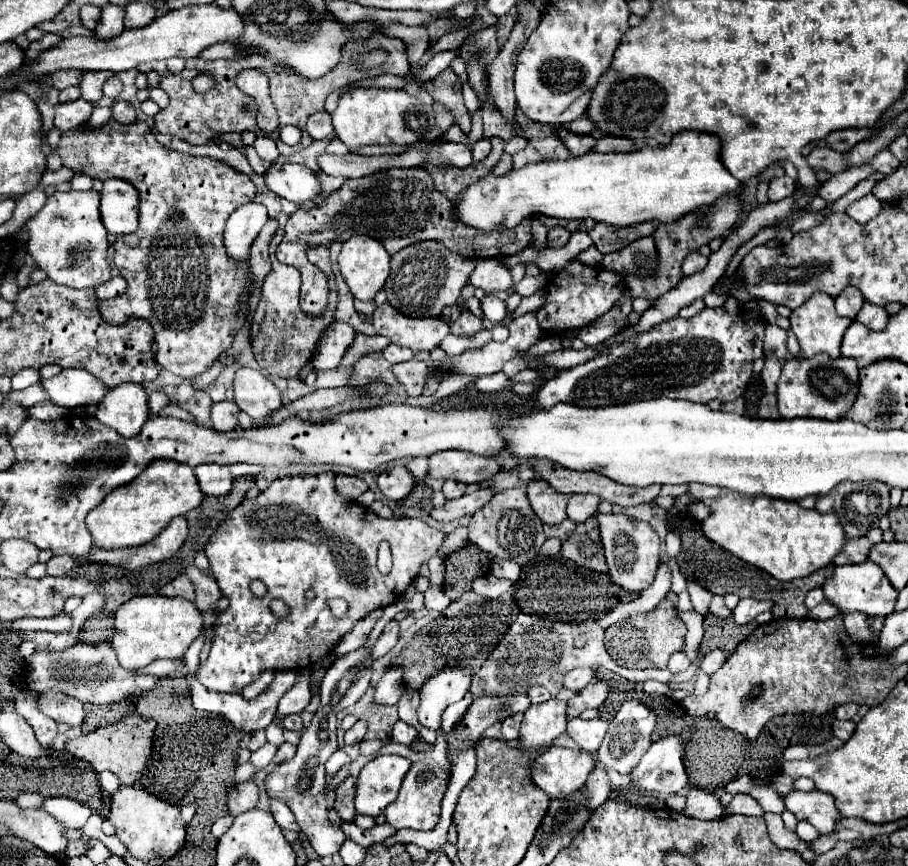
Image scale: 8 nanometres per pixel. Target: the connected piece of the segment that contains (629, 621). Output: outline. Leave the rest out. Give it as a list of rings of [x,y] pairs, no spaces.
[[[662,599],[656,609],[626,617],[606,629],[604,645],[608,655],[622,667],[630,669],[666,669],[672,653],[684,649],[686,625],[676,617],[674,605],[668,599]]]

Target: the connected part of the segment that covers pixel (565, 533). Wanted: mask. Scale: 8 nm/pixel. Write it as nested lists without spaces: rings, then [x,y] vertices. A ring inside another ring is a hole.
[[[564,519],[564,523],[554,525],[554,527],[544,525],[544,533],[546,533],[546,537],[558,537],[558,539],[566,541],[570,537],[570,533],[574,531],[574,527],[576,527],[576,523],[572,519]]]

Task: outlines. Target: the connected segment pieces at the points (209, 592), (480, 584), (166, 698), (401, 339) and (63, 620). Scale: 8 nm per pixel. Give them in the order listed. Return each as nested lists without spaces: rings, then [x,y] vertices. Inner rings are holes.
[[[196,565],[186,567],[186,575],[190,577],[190,581],[194,583],[196,589],[196,607],[202,611],[204,615],[204,625],[206,625],[206,645],[204,651],[200,653],[200,659],[204,661],[208,651],[210,651],[210,643],[212,643],[212,625],[214,625],[214,611],[212,605],[220,599],[220,591],[216,585],[216,579],[210,573],[202,573]]]
[[[486,575],[486,577],[478,577],[472,585],[472,589],[482,595],[482,597],[490,597],[490,599],[496,599],[500,597],[502,593],[510,591],[512,589],[512,581],[510,579],[498,579],[494,575]]]
[[[160,679],[158,687],[152,691],[146,691],[136,701],[136,711],[144,719],[156,721],[154,741],[152,741],[152,757],[146,763],[146,769],[142,771],[142,777],[138,781],[138,787],[146,789],[148,793],[160,797],[162,801],[168,801],[172,805],[188,805],[196,803],[202,811],[210,811],[210,817],[220,817],[228,811],[228,797],[234,789],[234,769],[236,769],[236,751],[238,741],[228,741],[226,731],[214,731],[214,715],[206,715],[206,711],[198,711],[192,705],[192,697],[188,691],[186,679]]]
[[[390,303],[376,307],[372,325],[378,335],[390,339],[390,343],[408,347],[414,353],[432,351],[450,333],[450,327],[442,317],[408,317],[396,311]]]
[[[58,615],[52,619],[18,619],[12,621],[8,629],[18,631],[66,631],[70,629],[70,617]]]

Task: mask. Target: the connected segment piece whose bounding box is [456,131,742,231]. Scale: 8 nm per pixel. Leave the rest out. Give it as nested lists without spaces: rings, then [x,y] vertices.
[[[682,131],[674,135],[672,141],[664,147],[644,147],[632,153],[586,153],[582,157],[568,157],[564,161],[544,159],[518,171],[510,171],[504,177],[486,175],[478,183],[472,183],[462,193],[456,211],[464,223],[470,223],[470,227],[478,227],[482,231],[510,229],[518,225],[526,215],[536,213],[576,221],[590,217],[594,221],[610,223],[614,227],[628,227],[644,221],[674,223],[698,207],[712,205],[720,197],[738,195],[742,191],[742,183],[738,183],[738,179],[734,179],[722,165],[720,147],[722,141],[714,133]]]

